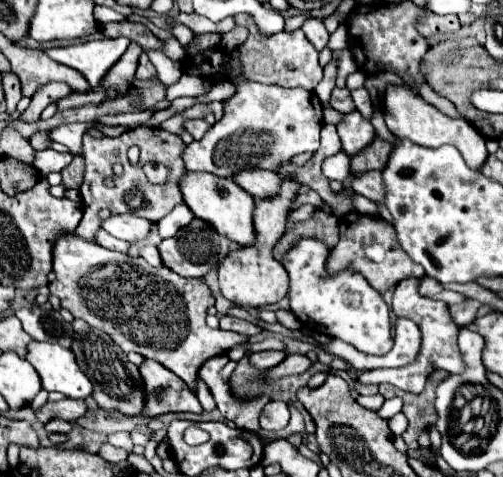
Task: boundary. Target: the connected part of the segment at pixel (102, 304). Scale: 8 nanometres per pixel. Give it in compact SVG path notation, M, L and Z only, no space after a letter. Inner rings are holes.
M73 231L59 235L53 245L53 273L57 279L49 283L49 291L59 297L63 309L67 309L73 317L87 321L91 327L105 331L125 353L135 351L165 365L179 375L193 393L197 391L197 371L207 359L227 353L231 347L249 339L245 335L213 331L207 327L207 309L211 303L215 303L215 299L211 297L211 291L203 279L187 279L169 271L167 267L151 267L143 257L131 257L127 253L103 249L97 243L77 237Z

